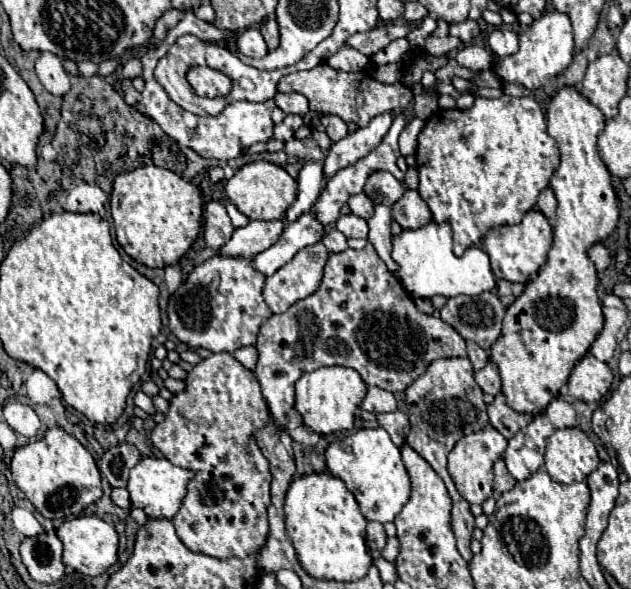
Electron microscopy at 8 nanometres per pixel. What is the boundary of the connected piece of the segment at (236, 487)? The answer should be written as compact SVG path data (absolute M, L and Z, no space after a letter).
M213 353L211 357L201 359L189 371L185 389L181 393L173 393L165 419L151 431L151 441L173 465L185 467L195 473L189 481L183 505L173 517L177 535L187 549L217 559L229 559L253 555L265 545L269 533L267 507L271 503L271 473L269 461L263 457L255 441L255 433L259 427L265 427L267 421L269 409L263 401L259 381L255 379L253 371L243 367L231 353Z

